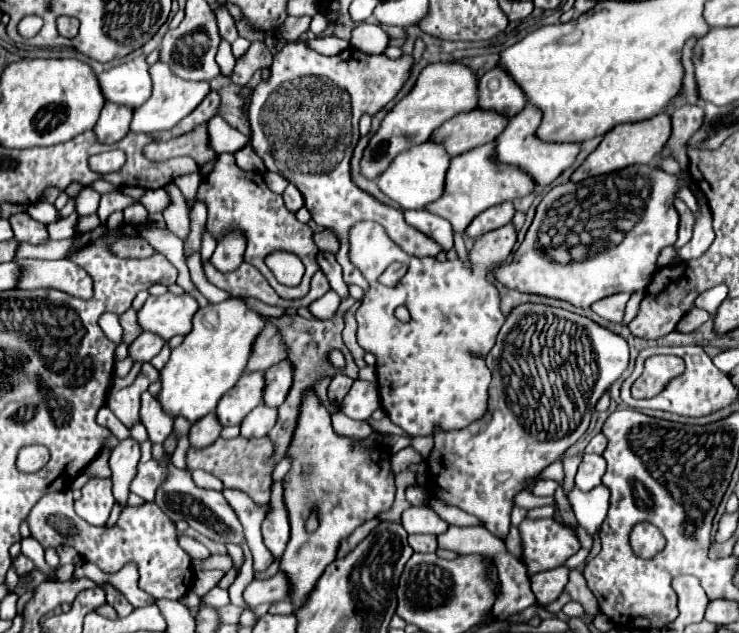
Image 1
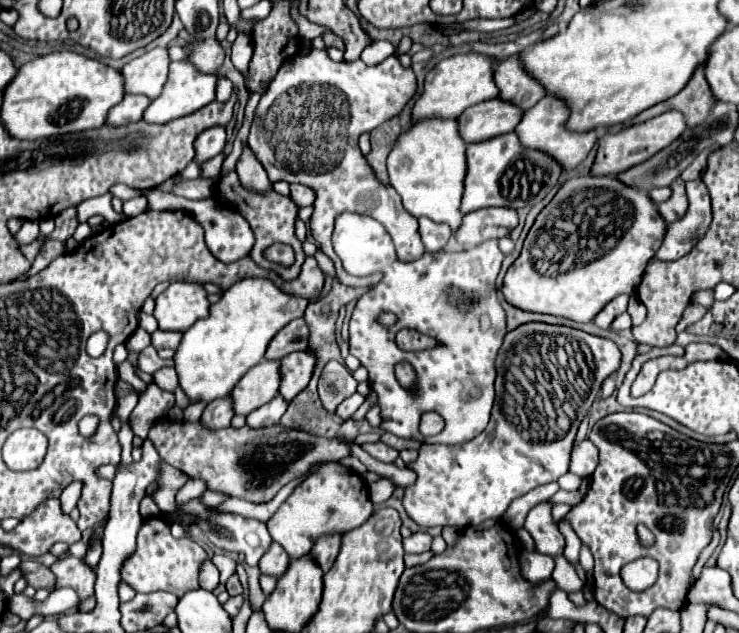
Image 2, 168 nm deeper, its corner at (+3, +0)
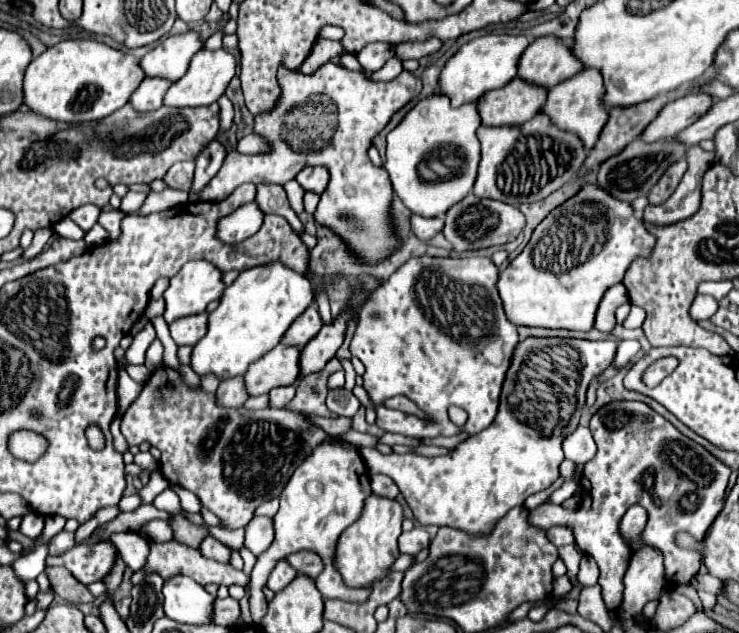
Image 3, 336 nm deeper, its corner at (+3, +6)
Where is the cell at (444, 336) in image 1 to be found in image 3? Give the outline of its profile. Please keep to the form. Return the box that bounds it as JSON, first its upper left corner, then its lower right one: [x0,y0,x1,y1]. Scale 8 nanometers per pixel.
[350,256,520,440]

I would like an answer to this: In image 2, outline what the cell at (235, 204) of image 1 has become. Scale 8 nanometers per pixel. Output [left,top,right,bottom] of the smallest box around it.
[216,170,306,280]

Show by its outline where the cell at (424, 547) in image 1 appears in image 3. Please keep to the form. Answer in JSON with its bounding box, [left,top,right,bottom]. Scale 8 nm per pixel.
[398,526,430,554]

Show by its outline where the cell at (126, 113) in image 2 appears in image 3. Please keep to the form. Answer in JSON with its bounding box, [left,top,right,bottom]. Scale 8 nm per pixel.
[130,78,170,112]

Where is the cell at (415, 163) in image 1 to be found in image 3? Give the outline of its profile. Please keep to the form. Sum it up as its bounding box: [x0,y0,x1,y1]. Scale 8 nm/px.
[384,94,480,218]

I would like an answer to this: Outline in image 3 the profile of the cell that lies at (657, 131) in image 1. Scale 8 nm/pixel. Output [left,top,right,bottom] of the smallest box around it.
[642,92,714,142]

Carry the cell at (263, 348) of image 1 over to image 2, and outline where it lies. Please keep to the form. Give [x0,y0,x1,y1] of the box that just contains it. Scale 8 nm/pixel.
[264,318,308,360]

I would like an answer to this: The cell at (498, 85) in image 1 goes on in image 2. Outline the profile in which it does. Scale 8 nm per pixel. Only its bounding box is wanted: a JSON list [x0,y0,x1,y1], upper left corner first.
[494,56,548,110]

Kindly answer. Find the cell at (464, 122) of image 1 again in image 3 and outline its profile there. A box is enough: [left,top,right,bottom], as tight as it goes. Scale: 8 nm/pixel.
[478,78,548,126]

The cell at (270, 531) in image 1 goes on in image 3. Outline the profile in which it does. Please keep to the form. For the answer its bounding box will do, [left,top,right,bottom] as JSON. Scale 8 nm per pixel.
[268,560,298,592]

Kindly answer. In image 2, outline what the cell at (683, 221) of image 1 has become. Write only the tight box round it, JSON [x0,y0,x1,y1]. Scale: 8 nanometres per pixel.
[658,178,688,224]

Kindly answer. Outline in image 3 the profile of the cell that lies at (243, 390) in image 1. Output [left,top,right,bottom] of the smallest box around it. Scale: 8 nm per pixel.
[244,344,300,396]

